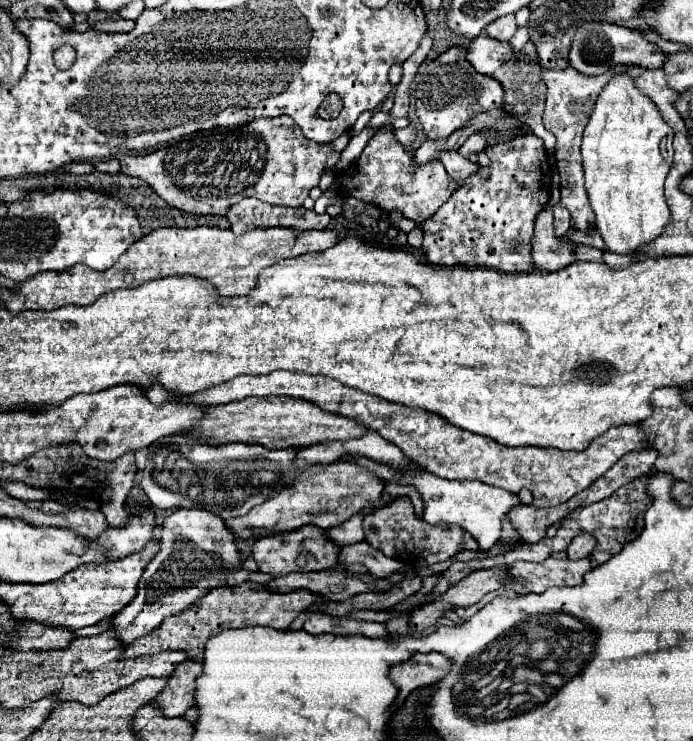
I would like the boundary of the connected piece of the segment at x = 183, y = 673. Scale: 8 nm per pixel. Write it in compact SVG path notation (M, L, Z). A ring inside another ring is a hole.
M184 661L174 669L174 673L170 675L166 687L154 699L154 703L158 703L158 707L162 709L164 717L182 717L186 713L186 709L192 707L192 701L194 701L194 679L198 677L198 671L200 671L200 661Z

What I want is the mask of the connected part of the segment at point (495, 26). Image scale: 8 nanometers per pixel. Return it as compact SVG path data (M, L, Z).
M506 15L502 19L496 19L494 23L490 23L490 27L486 27L486 33L498 41L508 41L514 35L514 31L516 31L514 15Z

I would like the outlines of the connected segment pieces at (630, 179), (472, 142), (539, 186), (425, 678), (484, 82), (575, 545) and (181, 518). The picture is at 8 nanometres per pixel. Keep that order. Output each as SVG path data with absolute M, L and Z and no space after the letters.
M626 71L616 73L614 79L606 85L600 93L594 113L588 121L582 141L582 159L584 159L584 173L586 173L586 191L596 213L596 227L608 247L608 251L618 255L632 255L640 245L650 243L656 239L668 219L670 209L664 197L664 179L670 163L660 153L660 143L664 137L670 137L674 131L662 121L658 109L634 87L634 79L626 75Z
M474 133L474 135L470 135L470 137L464 141L464 145L458 149L458 153L464 155L464 157L470 157L472 153L480 153L480 151L484 151L486 147L488 147L488 141L486 141L480 133Z
M536 135L518 137L510 143L498 143L490 145L486 149L486 155L490 157L490 167L480 169L478 173L470 175L464 185L454 191L454 195L430 217L426 223L422 223L422 253L430 265L438 267L492 267L496 271L504 273L528 273L534 269L532 257L530 257L530 239L534 229L536 215L546 207L548 203L548 185L550 185L550 165L544 151L542 139Z
M414 655L414 659L402 667L394 667L390 677L400 687L400 697L408 697L410 691L440 681L450 671L450 661L444 655Z
M452 47L438 55L430 65L424 65L416 75L412 95L422 131L430 139L448 137L478 113L502 107L504 99L502 85L498 85L498 81L488 75L478 75L474 67L466 63L466 49L462 47Z
M578 535L578 539L574 539L568 547L568 559L582 559L588 557L594 549L594 539L590 539L588 535Z
M184 507L176 509L164 519L160 541L162 551L152 559L150 567L144 571L138 585L138 595L130 605L126 605L118 615L112 617L110 629L114 631L116 639L124 645L132 643L140 635L158 629L166 617L184 611L198 597L222 585L228 573L242 569L236 539L230 539L224 521L210 511Z

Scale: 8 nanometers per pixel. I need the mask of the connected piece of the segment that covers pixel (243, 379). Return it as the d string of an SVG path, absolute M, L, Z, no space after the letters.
M272 371L270 375L238 375L208 390L191 396L183 396L180 401L202 406L216 406L242 401L246 397L304 399L308 403L318 405L322 411L344 415L348 419L358 421L366 429L376 431L386 441L398 445L402 453L406 453L410 459L420 463L426 471L442 479L458 479L458 481L478 479L488 485L502 487L510 493L518 493L522 487L526 487L532 491L536 507L556 507L568 501L570 497L590 487L622 455L648 447L644 443L644 433L640 431L638 425L610 427L610 431L594 439L594 443L582 453L542 449L542 447L502 447L500 443L494 443L492 439L454 427L446 419L430 411L402 407L400 403L386 403L386 399L378 399L376 395L366 395L364 391L354 391L352 387L346 387L340 381L330 379L326 375L304 375L304 373L292 373L292 371Z

